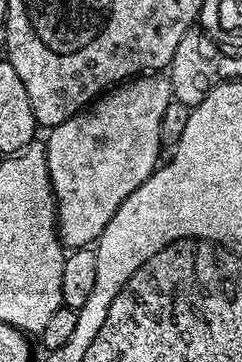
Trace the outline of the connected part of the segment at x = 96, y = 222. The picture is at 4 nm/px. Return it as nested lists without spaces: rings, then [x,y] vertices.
[[[144,74],[127,81],[123,86],[105,91],[90,110],[77,112],[47,133],[48,173],[52,192],[56,196],[56,230],[65,249],[95,245],[110,218],[114,218],[118,206],[122,206],[122,202],[126,202],[126,198],[130,198],[130,194],[134,194],[134,190],[138,190],[138,186],[142,186],[142,182],[146,182],[146,178],[156,171],[162,160],[162,113],[172,100],[171,82],[167,75]]]

